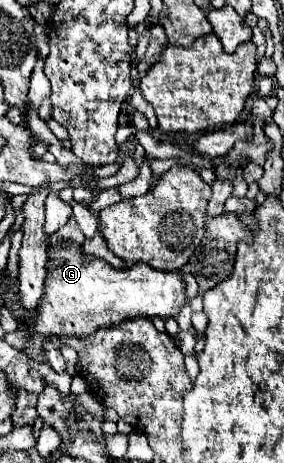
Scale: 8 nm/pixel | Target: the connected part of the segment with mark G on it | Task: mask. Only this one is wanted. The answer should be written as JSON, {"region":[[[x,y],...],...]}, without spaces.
{"region":[[[58,241],[48,249],[48,277],[32,329],[46,337],[86,337],[96,329],[136,317],[176,317],[186,303],[186,283],[180,271],[156,271],[144,263],[116,269],[100,257],[86,255],[76,241]]]}

